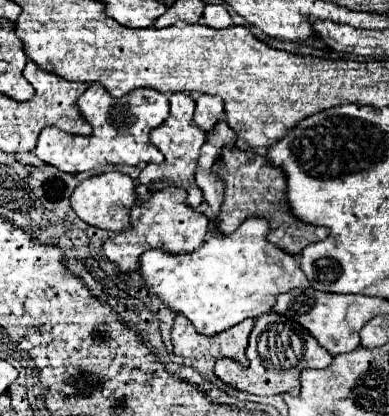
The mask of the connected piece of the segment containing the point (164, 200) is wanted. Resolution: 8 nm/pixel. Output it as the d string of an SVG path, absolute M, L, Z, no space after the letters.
M170 187L156 191L150 199L138 201L132 209L132 231L124 231L118 235L110 235L104 243L104 255L108 261L116 263L122 273L138 271L138 257L146 249L164 249L168 253L189 253L202 245L210 219L204 213L198 213L196 209L188 207L186 189Z

